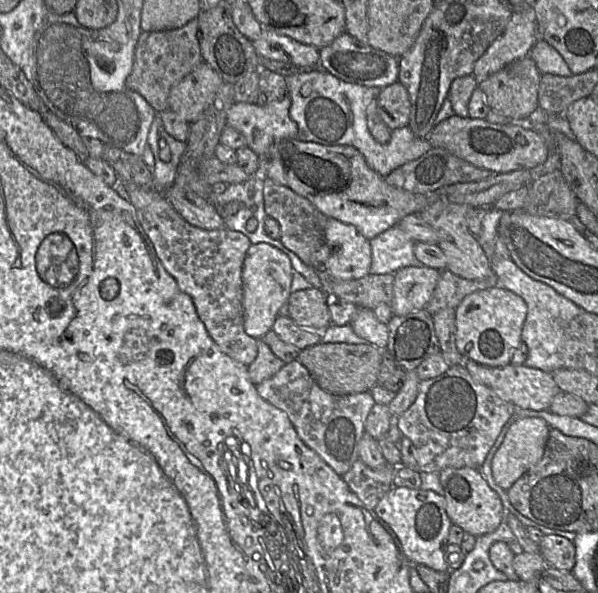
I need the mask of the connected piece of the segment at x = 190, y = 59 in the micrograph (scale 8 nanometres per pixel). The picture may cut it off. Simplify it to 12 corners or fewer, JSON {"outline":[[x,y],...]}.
{"outline":[[195,18],[142,31],[126,86],[157,113],[203,62]]}

